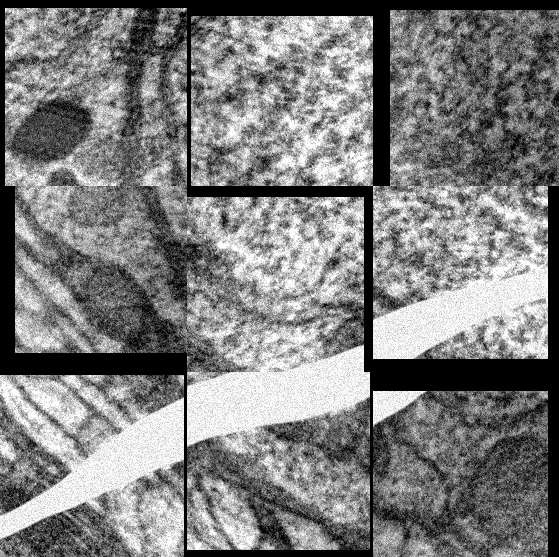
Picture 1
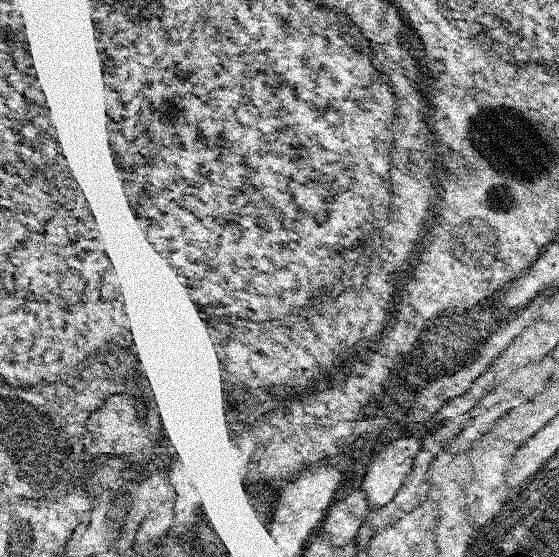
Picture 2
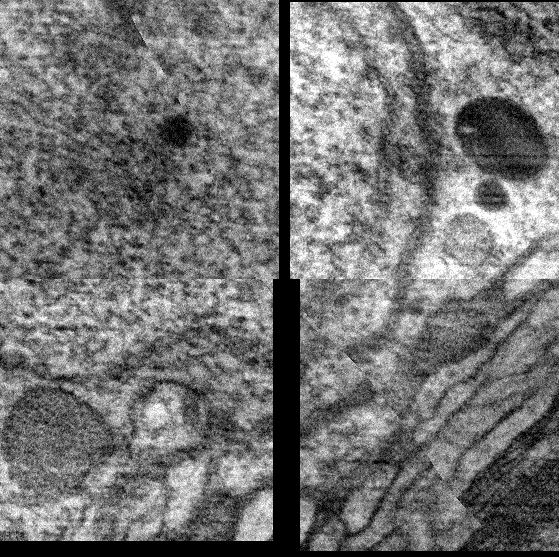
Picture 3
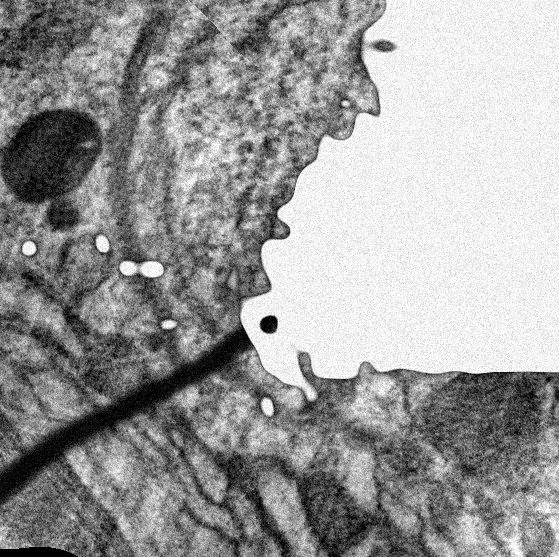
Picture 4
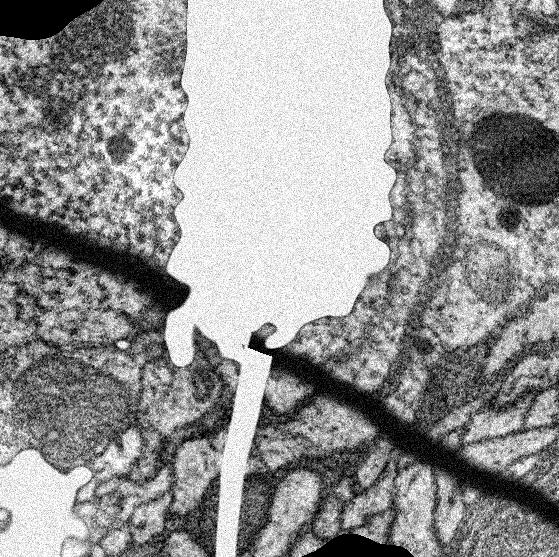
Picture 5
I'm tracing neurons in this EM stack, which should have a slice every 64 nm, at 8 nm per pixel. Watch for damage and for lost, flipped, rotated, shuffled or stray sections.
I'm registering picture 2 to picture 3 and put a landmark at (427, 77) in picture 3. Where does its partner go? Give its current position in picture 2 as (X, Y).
(434, 82)

